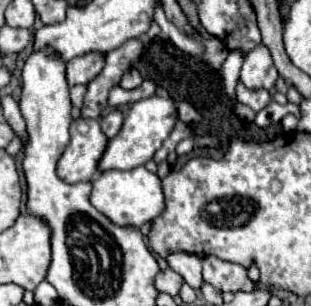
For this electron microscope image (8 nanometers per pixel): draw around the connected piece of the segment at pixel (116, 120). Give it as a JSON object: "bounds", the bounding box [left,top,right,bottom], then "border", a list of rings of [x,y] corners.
{"bounds":[99,110,123,138],"border":[[[111,110],[109,114],[105,114],[101,120],[99,120],[99,124],[101,124],[101,130],[107,134],[107,138],[113,138],[119,130],[121,130],[121,126],[123,126],[123,112],[121,110]]]}

